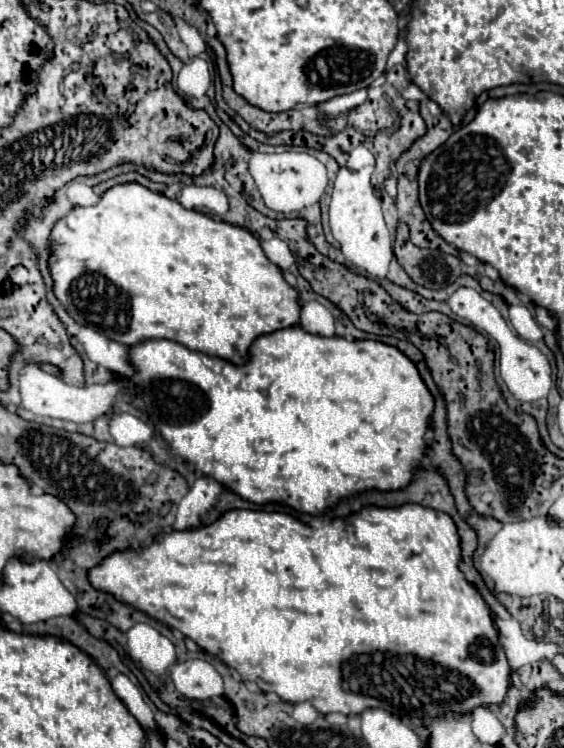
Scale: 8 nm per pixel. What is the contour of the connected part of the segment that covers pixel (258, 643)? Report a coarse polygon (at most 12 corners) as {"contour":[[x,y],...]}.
{"contour":[[228,510],[96,590],[320,714],[512,668],[452,518]]}

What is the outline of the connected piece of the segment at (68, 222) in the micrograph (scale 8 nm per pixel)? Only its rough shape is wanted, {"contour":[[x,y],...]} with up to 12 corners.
{"contour":[[138,182],[50,232],[80,326],[242,364],[298,292]]}

